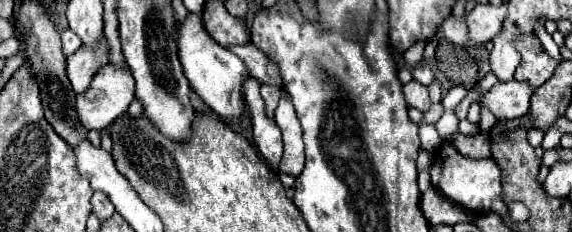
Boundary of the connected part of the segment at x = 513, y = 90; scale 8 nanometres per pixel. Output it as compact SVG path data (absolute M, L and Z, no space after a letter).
M499 81L489 93L479 99L479 105L491 109L491 113L501 119L517 119L529 111L529 99L533 89L529 83L521 81Z

